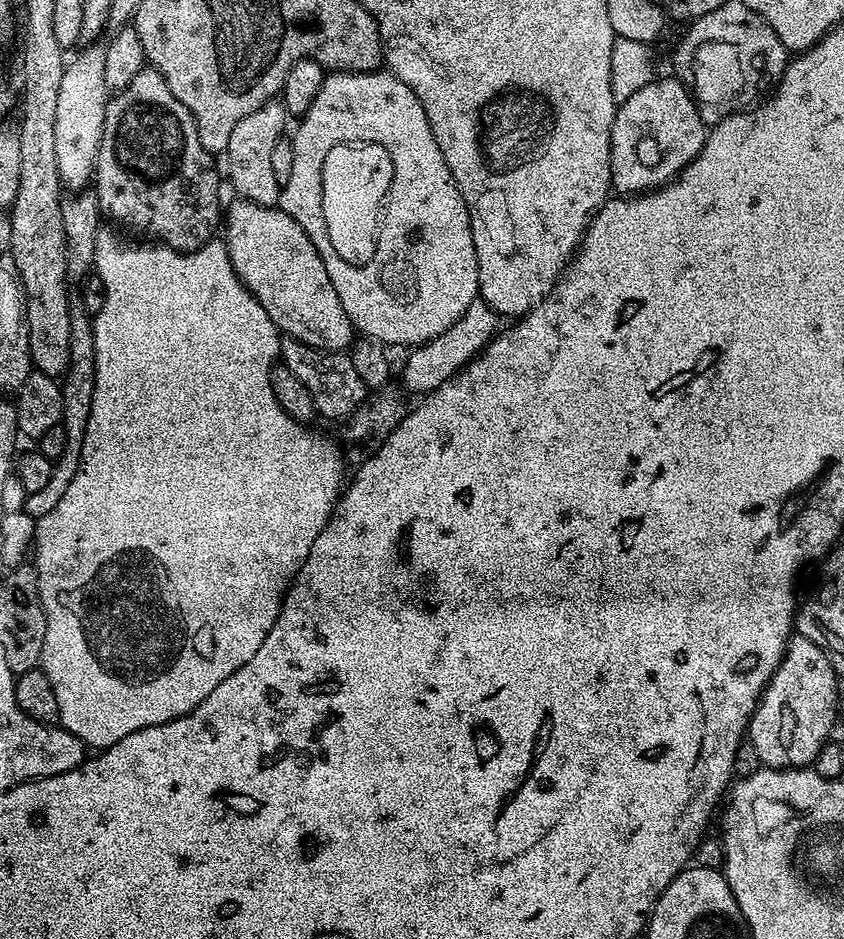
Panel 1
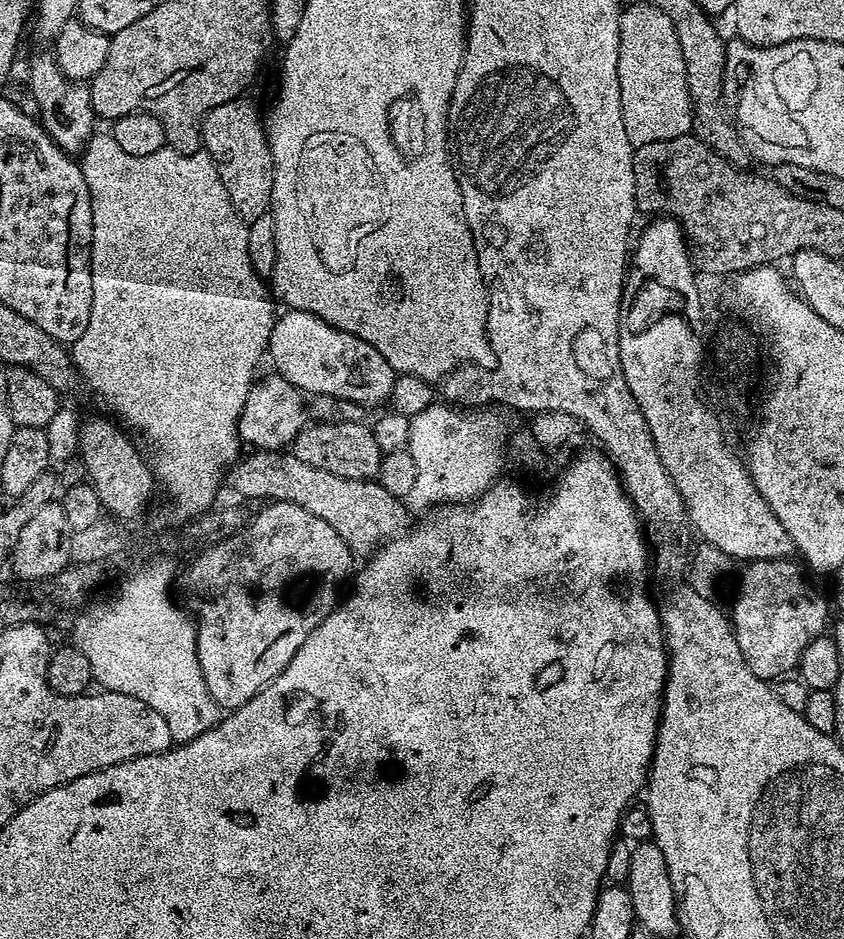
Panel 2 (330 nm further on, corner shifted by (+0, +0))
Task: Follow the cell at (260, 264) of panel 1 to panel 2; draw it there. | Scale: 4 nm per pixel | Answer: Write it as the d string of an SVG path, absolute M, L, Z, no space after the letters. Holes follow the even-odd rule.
M284 310L277 315L276 325L272 327L268 339L266 356L269 361L272 359L274 372L292 383L300 392L312 392L313 397L333 395L334 398L360 404L367 410L372 410L375 404L384 404L389 399L398 377L390 362L386 362L386 358L382 358L382 354L378 354L370 342L362 342L362 338L346 334L346 330L338 330L330 326L330 322L322 322L322 318L302 310Z

